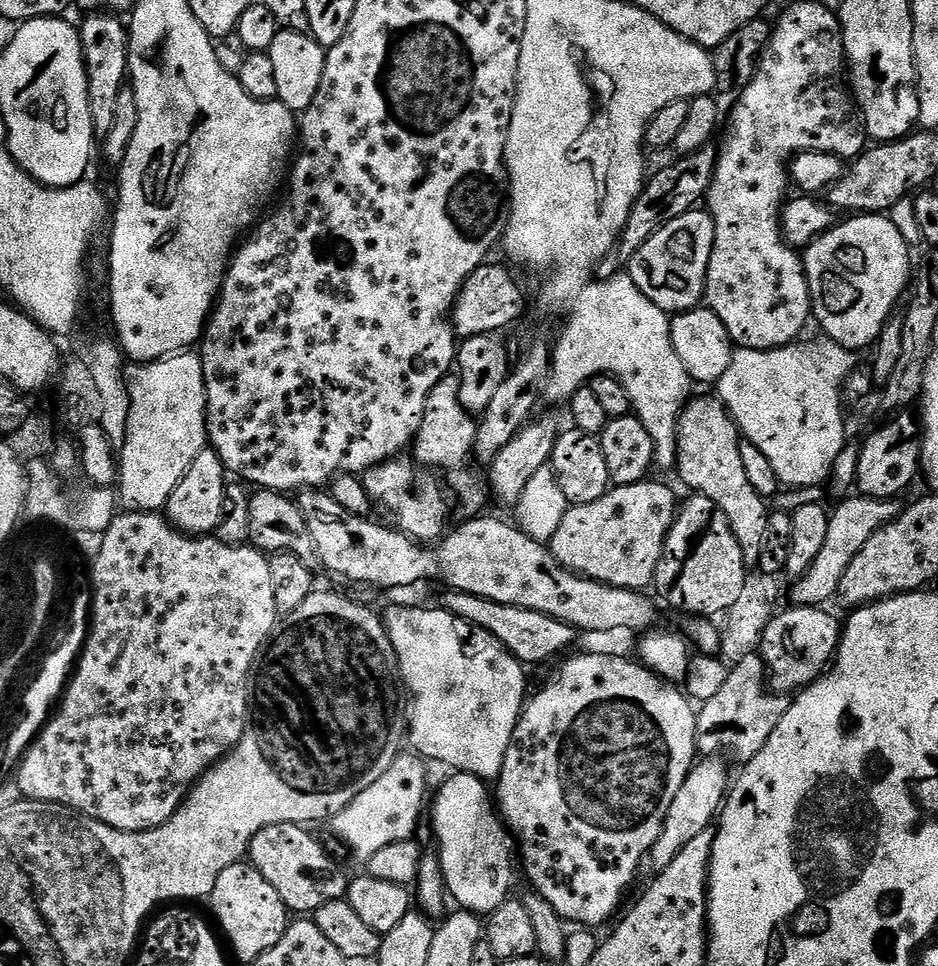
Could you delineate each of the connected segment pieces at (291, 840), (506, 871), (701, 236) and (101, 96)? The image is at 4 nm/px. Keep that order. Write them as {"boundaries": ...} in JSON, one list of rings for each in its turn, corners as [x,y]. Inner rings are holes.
{"boundaries":[[[[282,822],[281,824],[271,824],[258,834],[254,834],[251,846],[248,847],[247,859],[253,868],[278,890],[278,898],[287,906],[289,913],[292,914],[315,914],[318,906],[326,906],[326,902],[343,900],[348,895],[349,873],[344,873],[344,868],[311,836],[309,829],[303,824],[292,824]]],[[[456,772],[436,792],[436,801],[431,801],[432,824],[436,827],[436,840],[440,843],[438,855],[446,891],[453,901],[456,900],[461,909],[477,914],[491,914],[504,901],[509,899],[512,888],[512,852],[514,856],[514,840],[503,819],[494,807],[490,788],[485,781],[468,772]]],[[[695,211],[682,214],[666,226],[662,226],[634,254],[626,269],[634,286],[666,313],[677,314],[697,307],[704,300],[704,283],[710,266],[710,254],[714,250],[714,234],[711,230],[696,232]]],[[[100,10],[88,14],[84,21],[79,21],[78,31],[84,44],[84,65],[88,70],[88,97],[92,127],[103,134],[114,126],[114,110],[118,107],[118,94],[129,79],[128,74],[128,29],[119,15]]]]}

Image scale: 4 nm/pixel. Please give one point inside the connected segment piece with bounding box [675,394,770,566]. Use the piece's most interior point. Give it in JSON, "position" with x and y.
{"position":[708,456]}

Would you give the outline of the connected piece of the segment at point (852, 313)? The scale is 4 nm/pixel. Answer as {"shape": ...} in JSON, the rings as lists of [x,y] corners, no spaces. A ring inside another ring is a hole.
{"shape":[[[856,214],[844,219],[833,224],[829,232],[823,232],[802,252],[804,273],[812,295],[812,316],[815,323],[816,320],[820,323],[820,328],[824,331],[821,333],[834,343],[853,350],[871,349],[889,320],[893,319],[895,312],[892,311],[895,310],[896,303],[900,299],[903,301],[909,291],[914,276],[913,253],[887,215]]]}

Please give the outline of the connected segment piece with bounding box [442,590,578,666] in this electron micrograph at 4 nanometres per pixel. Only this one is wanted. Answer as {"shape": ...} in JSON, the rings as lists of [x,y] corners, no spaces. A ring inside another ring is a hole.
{"shape":[[[455,590],[445,591],[442,607],[445,612],[454,614],[498,638],[502,646],[511,652],[521,664],[531,666],[550,660],[564,651],[578,637],[577,629],[566,622],[554,618],[550,614],[542,614],[538,610],[526,610],[518,606],[506,606],[502,602],[494,602],[490,598],[478,598],[474,594],[466,594]]]}

